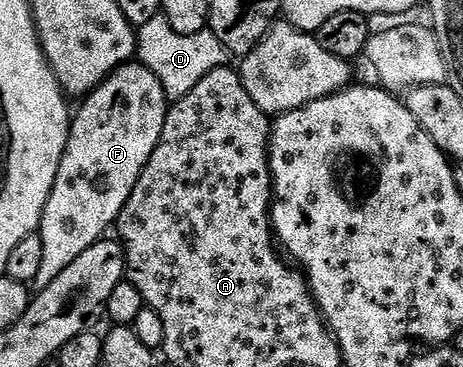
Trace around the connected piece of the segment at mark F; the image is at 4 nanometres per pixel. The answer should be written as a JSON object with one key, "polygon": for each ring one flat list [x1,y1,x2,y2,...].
{"polygon":[[139,61,125,63,113,75,109,75,105,83,97,85,96,90,81,103,84,104,81,105,80,112,71,116,68,144,58,165,54,189,42,213,38,234,42,237,44,257,35,282,37,288,50,285,50,281,54,281,54,277,58,277,58,273,62,273,66,265,78,261,78,257,82,257,86,249,105,238,107,231,104,230,119,220,130,193,134,193,134,185,138,185,138,177,146,161,150,161,162,137,162,125,166,125,170,106,162,81,158,81,158,77]]}

